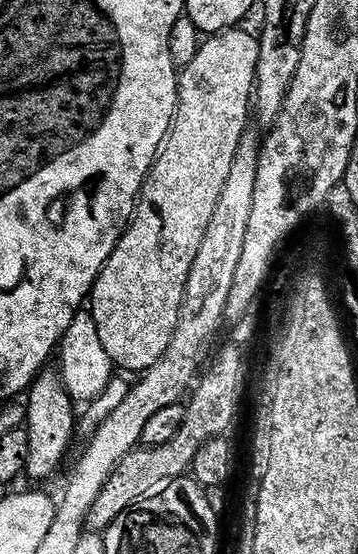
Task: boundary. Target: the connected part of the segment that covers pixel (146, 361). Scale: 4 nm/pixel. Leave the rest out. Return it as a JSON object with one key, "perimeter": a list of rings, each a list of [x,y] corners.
{"perimeter":[[[222,68],[230,82],[216,86],[212,96],[198,92],[196,80],[192,86],[179,87],[173,124],[156,151],[159,160],[152,172],[152,183],[139,196],[138,211],[130,227],[107,256],[102,271],[97,271],[88,291],[88,314],[94,318],[100,344],[119,367],[145,372],[167,354],[182,312],[190,269],[229,180],[242,131],[252,113],[245,97],[240,110],[227,107],[224,93],[246,90],[248,72],[257,75],[259,70]]]}

